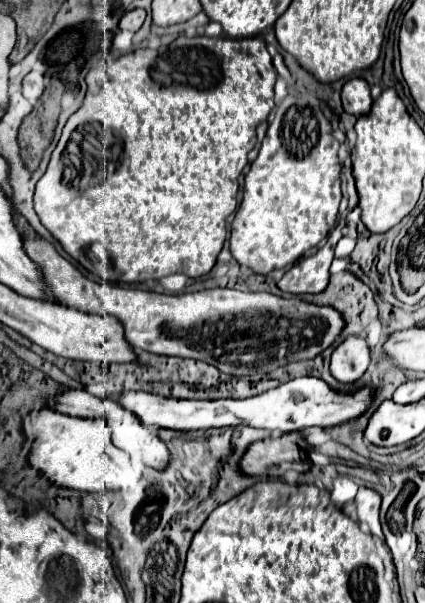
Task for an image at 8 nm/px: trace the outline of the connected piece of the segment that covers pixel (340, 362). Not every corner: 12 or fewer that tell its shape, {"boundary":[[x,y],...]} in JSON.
{"boundary":[[350,335],[334,349],[330,373],[352,385],[370,365],[366,339]]}

